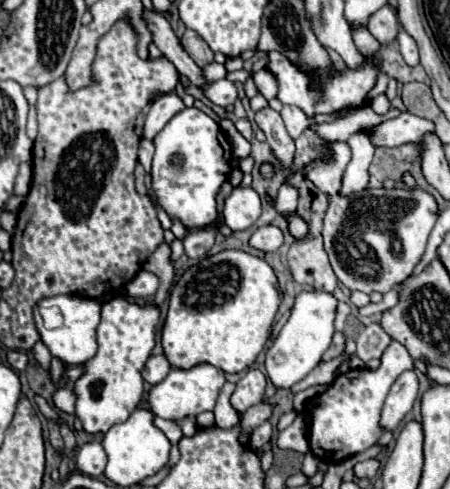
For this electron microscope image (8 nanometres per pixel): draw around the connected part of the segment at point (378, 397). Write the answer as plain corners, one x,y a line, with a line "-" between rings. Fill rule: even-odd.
392,340
392,344
384,350
380,358
378,370
348,370
328,386
326,392
312,398
306,404
306,414
310,416
310,450
318,460
324,462
342,462
352,454
358,454
378,442
378,438
384,434
384,428
380,426
380,412
382,404
386,400
386,394
392,386
392,382
404,372
414,368
412,356
408,350

